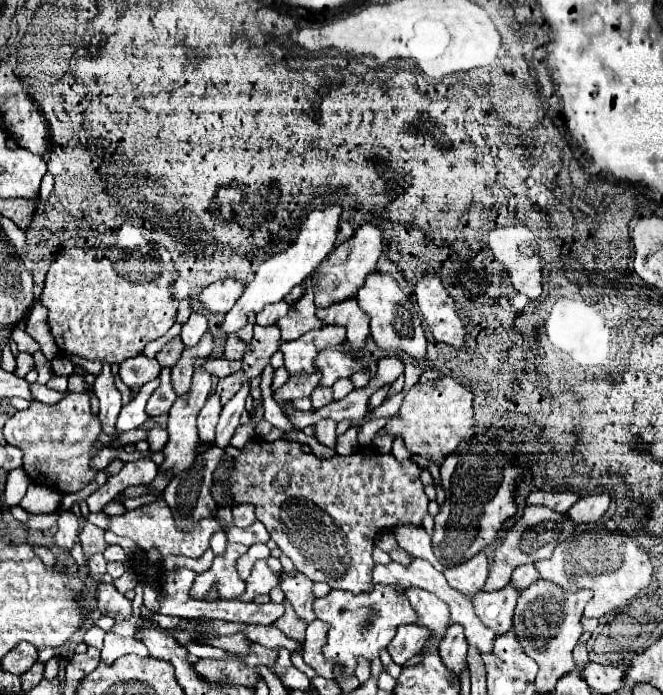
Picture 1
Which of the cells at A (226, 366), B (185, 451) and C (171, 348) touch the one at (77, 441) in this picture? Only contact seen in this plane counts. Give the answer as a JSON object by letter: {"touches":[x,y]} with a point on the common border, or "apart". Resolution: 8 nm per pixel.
{"A":"apart","B":"apart","C":"apart"}

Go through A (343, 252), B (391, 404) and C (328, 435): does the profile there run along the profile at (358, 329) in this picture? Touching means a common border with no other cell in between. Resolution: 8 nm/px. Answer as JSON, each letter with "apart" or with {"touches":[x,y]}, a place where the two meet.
{"A":{"touches":[335,302]},"B":"apart","C":"apart"}

